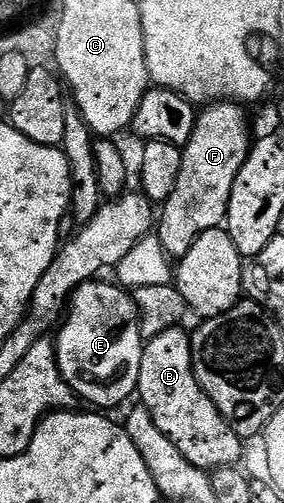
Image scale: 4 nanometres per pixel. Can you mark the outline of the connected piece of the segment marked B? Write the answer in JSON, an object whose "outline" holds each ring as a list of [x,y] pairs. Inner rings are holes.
{"outline":[[[176,326],[160,333],[160,337],[145,340],[140,361],[137,398],[142,398],[139,399],[141,406],[146,407],[148,413],[152,415],[156,427],[172,441],[173,445],[176,445],[176,449],[192,465],[198,466],[207,473],[218,467],[235,466],[242,455],[244,440],[234,432],[232,425],[220,413],[220,409],[216,409],[216,405],[212,405],[212,397],[208,397],[208,393],[204,393],[204,389],[200,389],[200,381],[196,381],[196,373],[192,369],[191,332],[182,330],[181,326]]]}

